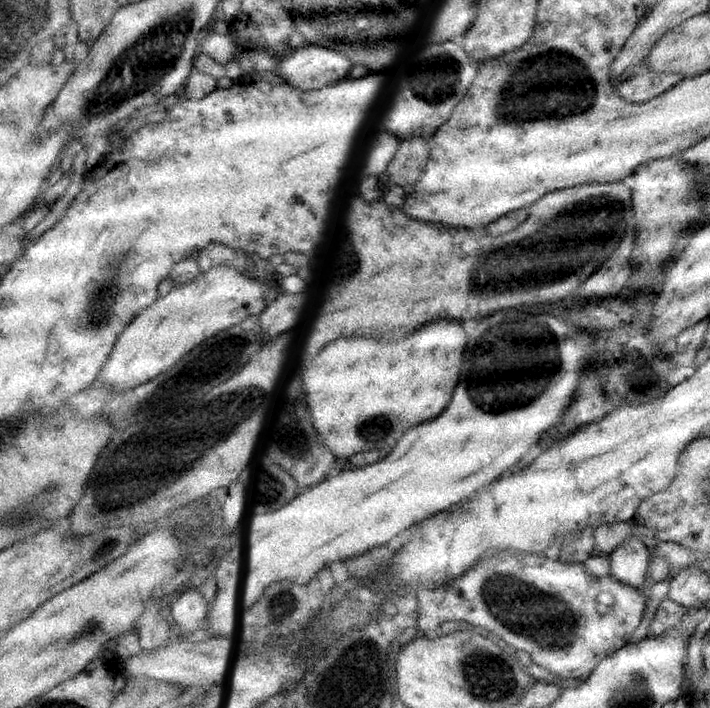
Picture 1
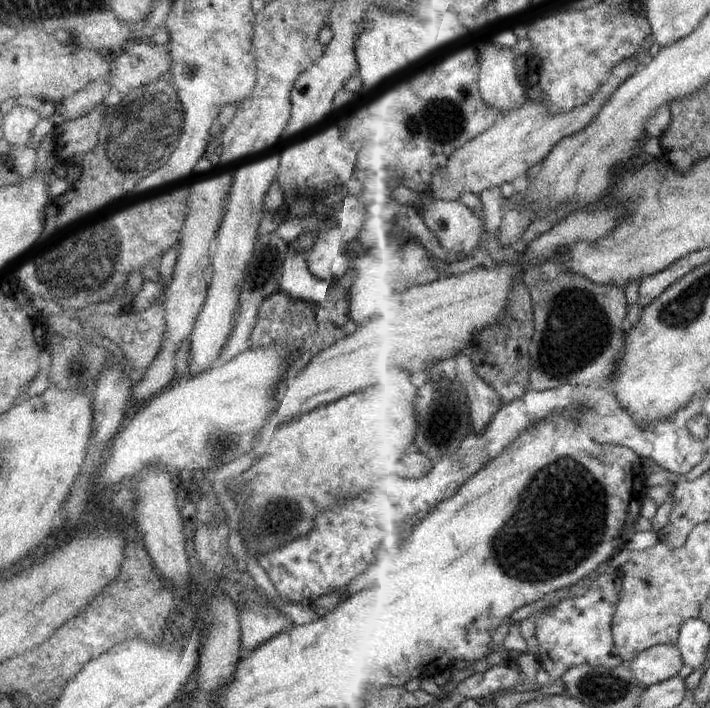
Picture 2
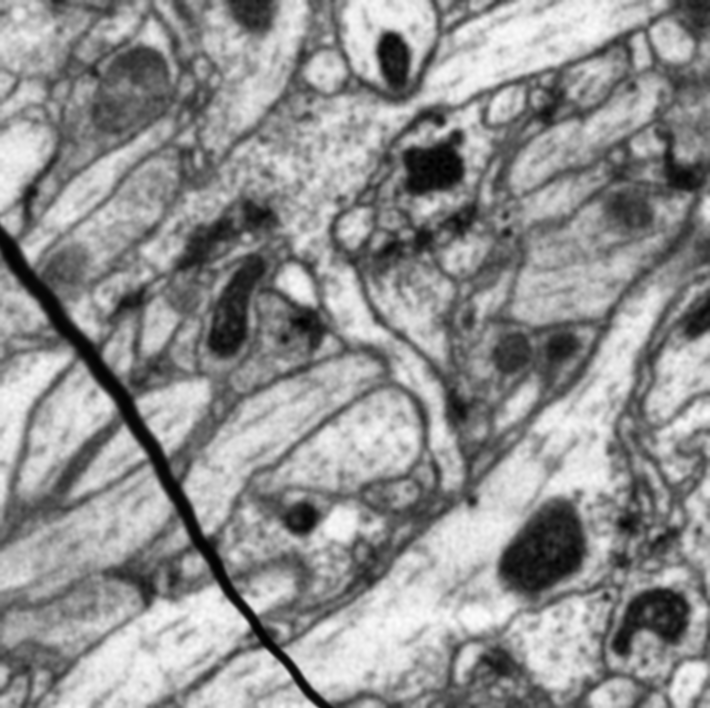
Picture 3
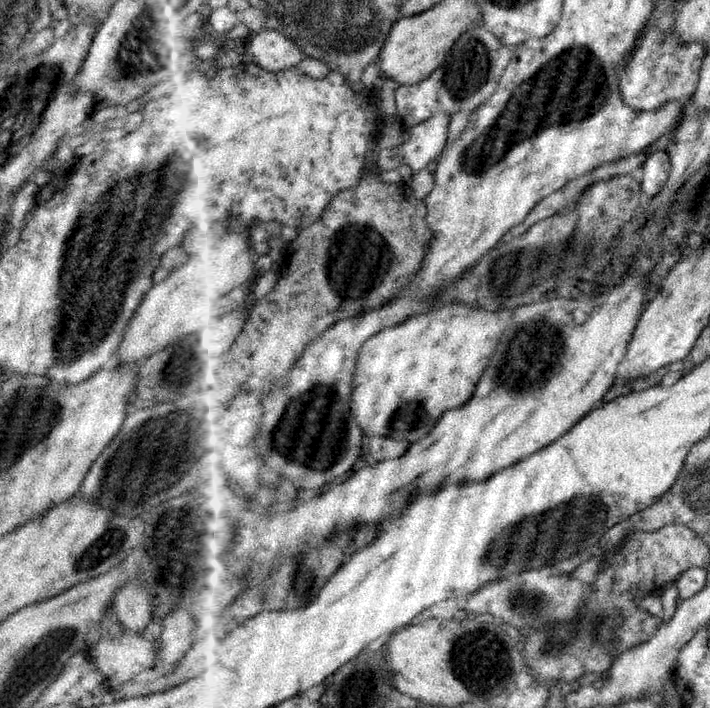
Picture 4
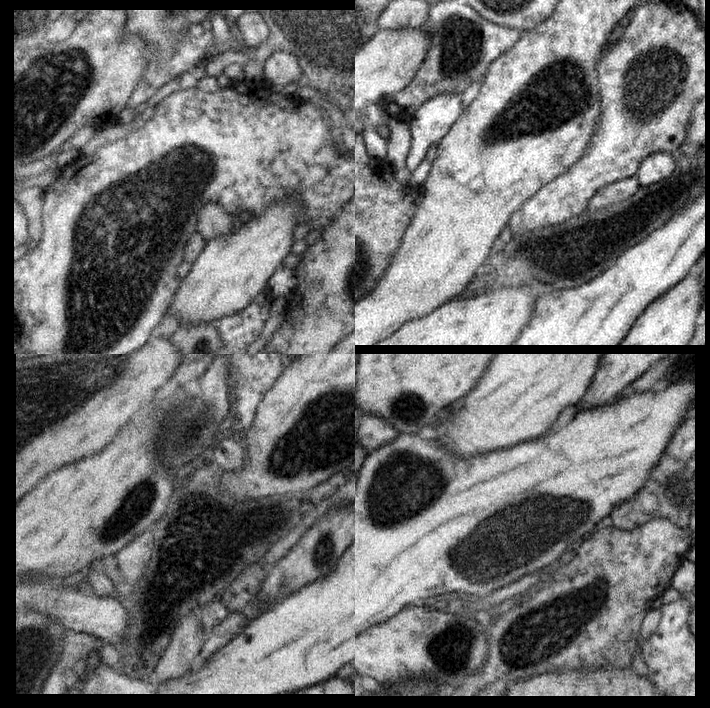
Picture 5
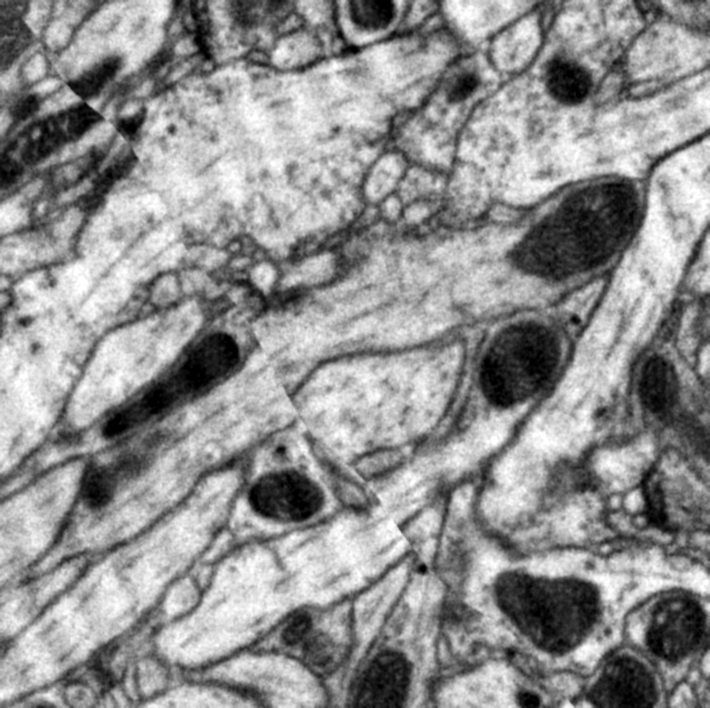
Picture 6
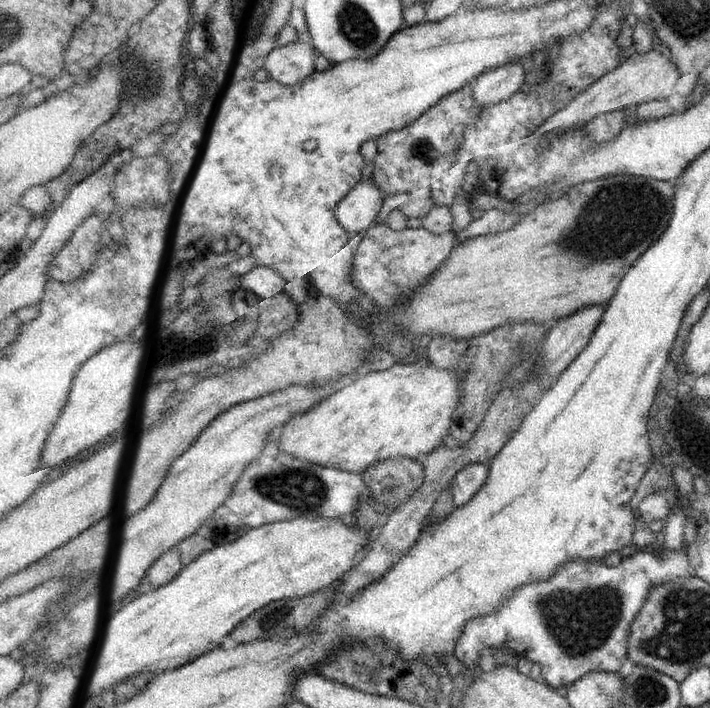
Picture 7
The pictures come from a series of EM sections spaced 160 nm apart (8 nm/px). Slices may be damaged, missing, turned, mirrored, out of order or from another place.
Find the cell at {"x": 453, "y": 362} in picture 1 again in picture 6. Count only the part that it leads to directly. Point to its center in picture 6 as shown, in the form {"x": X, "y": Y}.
{"x": 355, "y": 406}

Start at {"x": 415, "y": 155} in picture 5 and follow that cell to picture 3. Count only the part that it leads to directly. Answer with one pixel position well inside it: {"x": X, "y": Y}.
{"x": 353, "y": 231}

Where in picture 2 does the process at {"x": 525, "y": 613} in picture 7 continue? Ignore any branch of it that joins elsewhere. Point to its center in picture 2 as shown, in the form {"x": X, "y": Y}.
{"x": 580, "y": 633}

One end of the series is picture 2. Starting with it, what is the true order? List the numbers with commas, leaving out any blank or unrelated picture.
2, 3, 7, 6, 1, 4, 5

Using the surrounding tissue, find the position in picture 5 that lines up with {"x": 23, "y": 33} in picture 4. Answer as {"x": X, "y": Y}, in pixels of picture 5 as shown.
{"x": 35, "y": 35}

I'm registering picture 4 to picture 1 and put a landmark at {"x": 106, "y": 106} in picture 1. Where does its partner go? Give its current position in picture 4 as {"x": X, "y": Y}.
{"x": 95, "y": 111}

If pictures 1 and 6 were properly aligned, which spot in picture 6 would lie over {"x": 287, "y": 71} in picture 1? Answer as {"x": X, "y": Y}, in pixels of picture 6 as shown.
{"x": 257, "y": 54}

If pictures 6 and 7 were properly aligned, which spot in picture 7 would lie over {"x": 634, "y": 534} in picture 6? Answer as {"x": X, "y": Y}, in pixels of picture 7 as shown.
{"x": 648, "y": 538}

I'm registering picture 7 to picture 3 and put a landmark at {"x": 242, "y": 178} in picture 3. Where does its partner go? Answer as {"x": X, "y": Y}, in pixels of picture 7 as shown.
{"x": 226, "y": 173}

